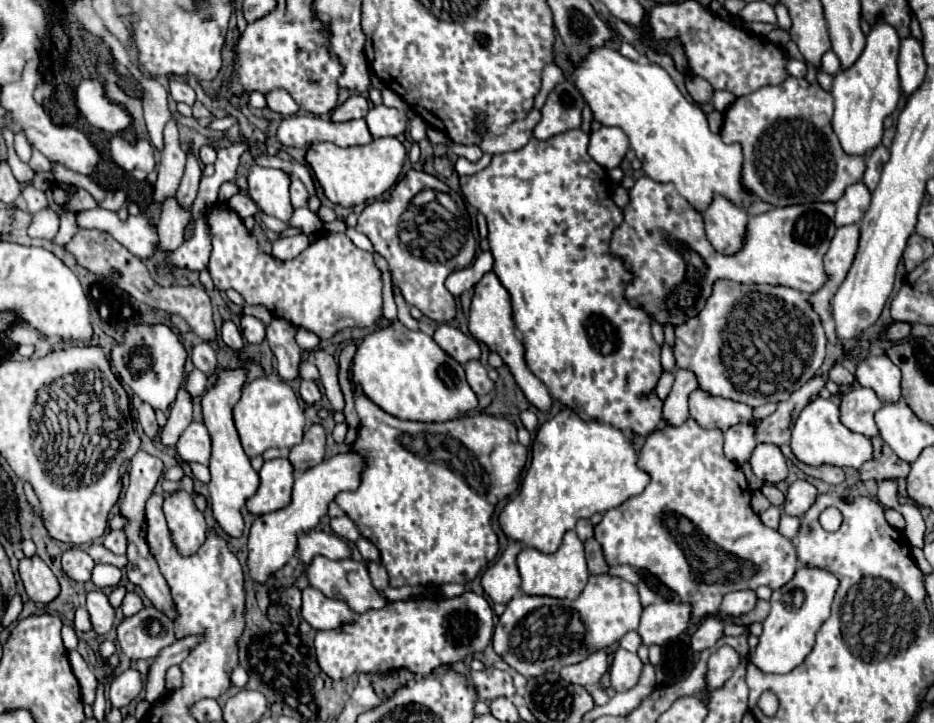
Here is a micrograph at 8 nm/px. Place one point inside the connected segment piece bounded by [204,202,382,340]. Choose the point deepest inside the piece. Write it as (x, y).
(332, 285)

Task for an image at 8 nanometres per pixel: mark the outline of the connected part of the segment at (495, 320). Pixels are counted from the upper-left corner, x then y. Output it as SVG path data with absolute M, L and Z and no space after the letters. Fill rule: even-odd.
M486 272L484 278L476 284L476 292L474 292L474 298L472 298L472 308L470 308L470 318L468 318L468 328L470 328L470 334L478 342L484 342L492 352L498 352L502 356L506 366L512 370L518 386L522 388L524 396L528 398L528 402L534 404L536 408L540 408L542 412L548 412L550 404L552 404L552 398L548 394L548 388L528 370L528 366L524 362L524 346L516 338L516 326L514 326L514 318L512 318L510 294L502 286L502 282L496 278L494 272Z

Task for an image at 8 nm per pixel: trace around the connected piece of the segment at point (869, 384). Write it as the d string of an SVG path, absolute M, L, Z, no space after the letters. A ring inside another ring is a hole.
M862 356L858 362L856 362L856 380L864 386L864 388L870 388L876 392L876 396L882 400L882 402L896 402L900 400L900 370L886 358L886 356Z

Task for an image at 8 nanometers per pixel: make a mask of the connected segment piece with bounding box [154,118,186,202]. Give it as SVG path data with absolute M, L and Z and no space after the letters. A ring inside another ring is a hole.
M172 118L164 128L164 148L160 152L160 166L158 166L158 180L154 188L154 198L164 202L166 196L174 196L184 174L186 152L182 150L180 134L176 120Z

